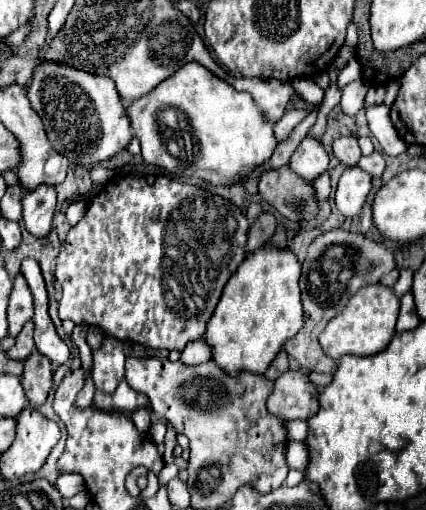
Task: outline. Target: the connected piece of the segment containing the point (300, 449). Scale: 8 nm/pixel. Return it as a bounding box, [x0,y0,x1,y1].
[286,442,308,470]

